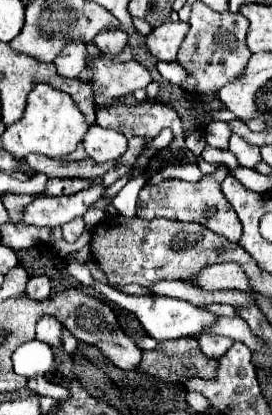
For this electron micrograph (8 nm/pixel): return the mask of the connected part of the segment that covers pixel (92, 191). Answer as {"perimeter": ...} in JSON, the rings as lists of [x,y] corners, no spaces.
{"perimeter":[[[92,185],[90,189],[84,189],[82,193],[74,193],[68,197],[48,197],[38,195],[24,213],[22,223],[34,225],[34,227],[62,227],[68,221],[82,217],[90,205],[102,197],[104,187]]]}

